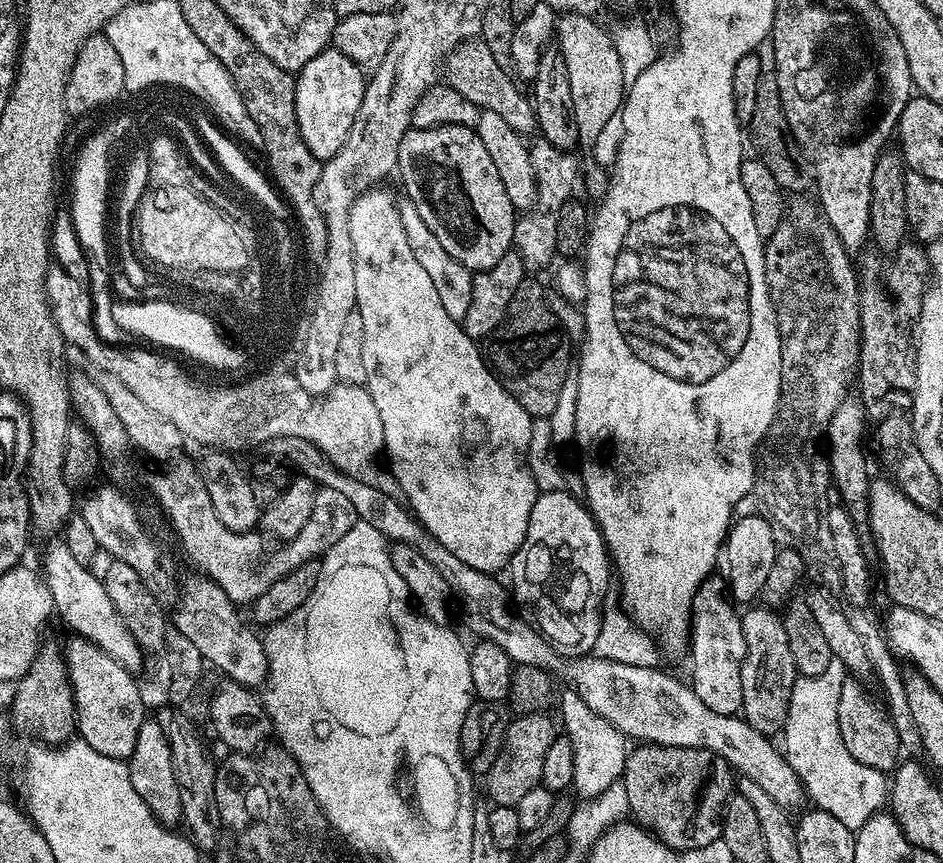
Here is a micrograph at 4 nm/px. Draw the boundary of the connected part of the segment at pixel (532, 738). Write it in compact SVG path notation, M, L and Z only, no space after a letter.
M532 712L528 716L516 716L511 721L504 735L502 750L498 758L494 758L494 766L486 773L488 780L488 796L493 805L501 808L511 808L529 790L534 790L542 778L542 762L546 759L546 750L550 750L550 742L558 735L557 725L548 717L548 714Z

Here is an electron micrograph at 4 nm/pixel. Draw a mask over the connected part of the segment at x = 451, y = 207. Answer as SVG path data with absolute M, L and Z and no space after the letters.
M443 124L433 128L409 128L401 145L395 171L400 174L404 183L403 195L418 206L418 214L422 214L422 222L430 226L434 238L442 242L446 254L450 258L458 258L462 266L475 274L482 270L490 270L495 266L502 254L513 251L514 230L518 213L512 207L510 198L506 198L506 189L502 187L502 178L498 178L498 170L490 158L486 146L482 146L482 138L478 138L475 128Z

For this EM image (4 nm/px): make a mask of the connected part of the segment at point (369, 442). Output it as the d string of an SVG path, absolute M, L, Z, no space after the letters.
M49 267L44 289L65 345L72 347L73 344L94 367L104 371L105 377L118 378L118 382L146 402L150 410L162 414L166 422L174 422L174 426L178 426L180 433L189 441L197 440L200 444L208 444L204 446L213 446L218 450L237 450L256 448L259 444L261 447L279 436L306 438L314 442L318 450L325 452L338 470L374 488L385 483L382 418L367 387L337 383L323 396L314 398L288 370L257 374L239 382L199 384L182 365L159 356L164 355L159 351L147 352L149 349L144 346L122 348L103 340L96 332L89 290L82 290L66 274L66 270Z

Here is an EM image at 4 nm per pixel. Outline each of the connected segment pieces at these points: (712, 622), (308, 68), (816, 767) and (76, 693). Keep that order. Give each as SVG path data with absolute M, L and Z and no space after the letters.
M713 574L704 581L692 600L690 686L714 714L735 716L742 709L742 662L746 658L746 638L742 638L740 616L735 612L725 577Z
M335 46L323 48L300 72L295 73L296 82L296 114L298 130L302 134L302 142L310 149L310 154L321 162L334 157L347 140L354 114L358 114L358 106L362 106L362 94L366 83L365 69L360 68L346 54L342 54Z
M835 659L822 674L797 675L782 729L782 751L794 774L798 774L807 799L813 800L819 811L834 814L842 826L859 830L885 807L890 796L890 780L885 773L858 762L846 750L846 742L842 742L842 730L838 730L838 698L842 698L845 679L845 666Z
M75 634L71 635L70 638L62 646L62 655L68 670L72 697L75 698L77 735L79 739L86 741L92 750L97 750L98 754L115 760L127 761L134 752L134 742L138 742L138 730L146 718L146 709L142 702L139 683L130 670L114 661L114 658L110 658L105 651L94 646L88 639L83 639Z

